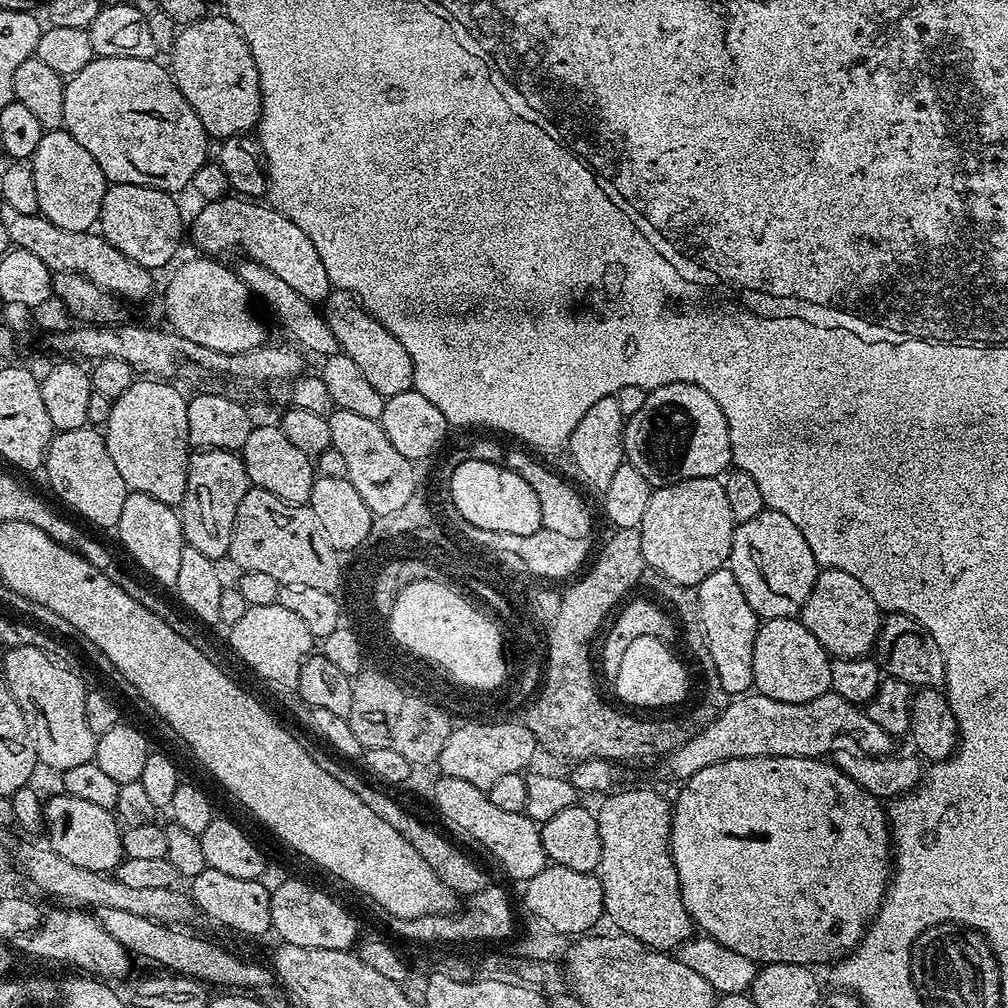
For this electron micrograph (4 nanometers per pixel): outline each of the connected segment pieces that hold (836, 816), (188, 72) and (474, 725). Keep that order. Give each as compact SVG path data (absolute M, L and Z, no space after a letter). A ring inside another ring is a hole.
M759 756L758 758L730 758L698 770L689 780L679 785L680 793L672 804L672 861L678 870L682 902L693 925L701 933L746 954L758 966L770 963L796 963L809 966L835 961L841 953L848 953L864 936L864 929L872 923L888 890L894 867L890 821L886 808L854 778L842 774L835 763L824 758L798 758L797 756Z
M205 14L198 22L183 25L176 33L170 53L172 80L182 98L190 102L194 114L217 141L251 133L260 122L260 83L258 66L246 38L223 14Z
M464 722L466 724L453 727L450 738L446 738L446 746L442 746L442 754L438 761L440 776L462 778L462 782L470 782L474 786L487 790L503 778L505 774L524 772L529 767L532 755L538 752L534 734L521 722Z

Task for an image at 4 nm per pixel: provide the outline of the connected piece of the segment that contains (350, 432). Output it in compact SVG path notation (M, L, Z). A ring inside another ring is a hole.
M333 407L328 413L330 438L334 450L342 454L346 462L346 479L358 490L362 502L377 516L393 513L406 505L410 496L418 487L413 461L402 458L398 450L386 438L386 430L382 430L379 420L371 420L354 414L350 410Z

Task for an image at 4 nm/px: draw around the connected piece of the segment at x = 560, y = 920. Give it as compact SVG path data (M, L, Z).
M549 863L534 878L523 885L524 904L535 919L546 922L558 934L566 934L569 938L579 938L591 933L592 928L604 916L604 899L602 898L602 882L599 875L570 870L561 864Z

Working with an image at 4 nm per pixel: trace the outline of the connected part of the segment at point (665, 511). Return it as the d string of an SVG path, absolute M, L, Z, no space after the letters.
M707 476L662 484L653 491L646 514L642 514L640 555L653 573L675 584L695 586L702 582L702 578L714 574L714 570L727 565L736 525L719 478Z

